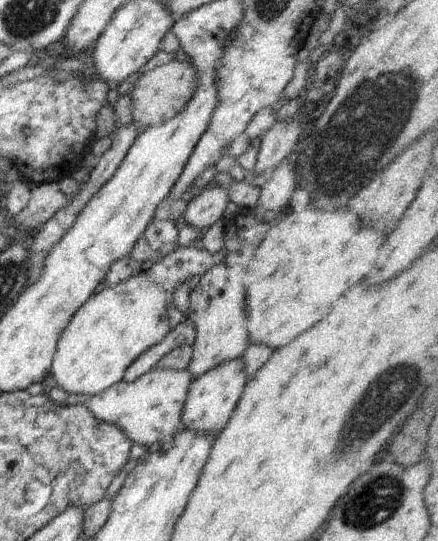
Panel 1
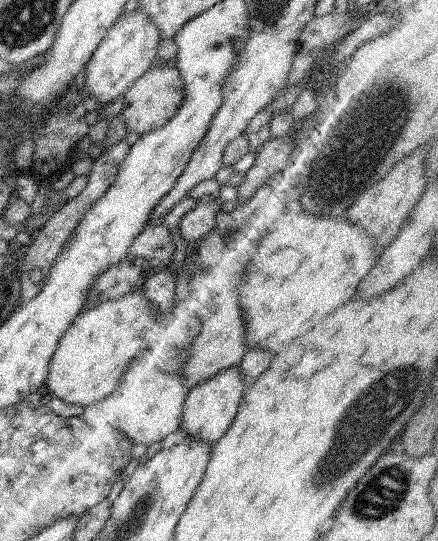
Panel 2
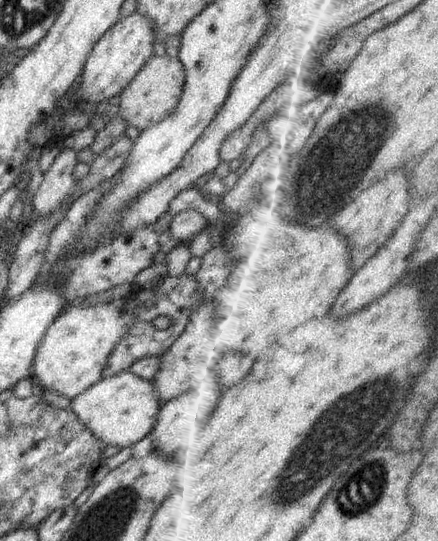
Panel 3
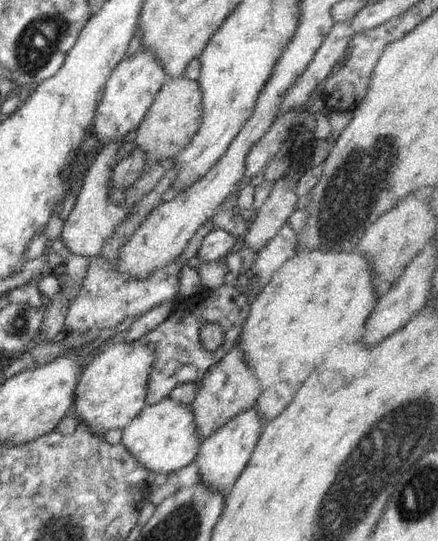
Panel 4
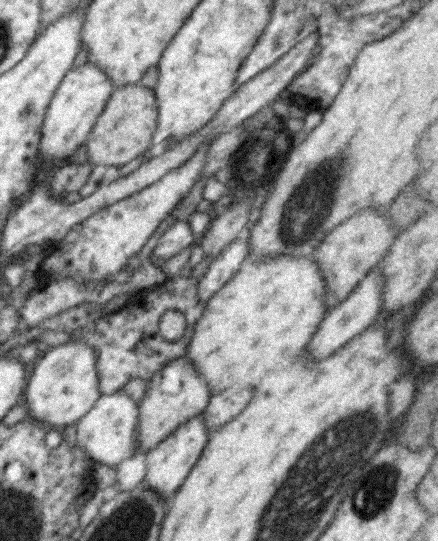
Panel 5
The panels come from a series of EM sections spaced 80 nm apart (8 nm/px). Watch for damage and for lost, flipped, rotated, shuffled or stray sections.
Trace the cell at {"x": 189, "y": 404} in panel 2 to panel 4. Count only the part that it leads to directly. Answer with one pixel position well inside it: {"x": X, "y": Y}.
{"x": 221, "y": 459}

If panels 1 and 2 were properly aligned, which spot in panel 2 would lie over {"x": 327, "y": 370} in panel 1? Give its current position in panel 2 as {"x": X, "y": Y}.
{"x": 331, "y": 365}

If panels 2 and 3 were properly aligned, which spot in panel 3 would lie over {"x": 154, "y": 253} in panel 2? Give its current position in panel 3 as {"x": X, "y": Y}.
{"x": 147, "y": 241}

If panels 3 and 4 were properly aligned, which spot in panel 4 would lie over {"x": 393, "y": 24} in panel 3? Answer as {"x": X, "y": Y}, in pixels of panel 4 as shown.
{"x": 404, "y": 31}

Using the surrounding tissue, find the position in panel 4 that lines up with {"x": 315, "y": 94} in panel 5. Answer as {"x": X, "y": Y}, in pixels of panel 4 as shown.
{"x": 347, "y": 97}

